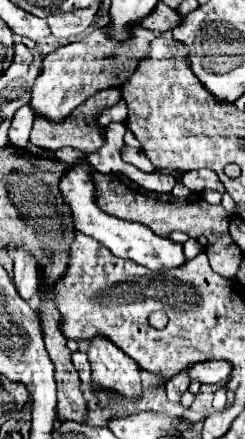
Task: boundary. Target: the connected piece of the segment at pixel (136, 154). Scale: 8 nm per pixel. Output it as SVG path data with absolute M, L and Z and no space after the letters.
M125 144L121 152L121 157L125 163L131 163L131 165L135 165L137 169L141 169L141 171L145 171L145 173L153 173L153 171L155 171L155 167L153 167L151 161L143 155L141 149Z

